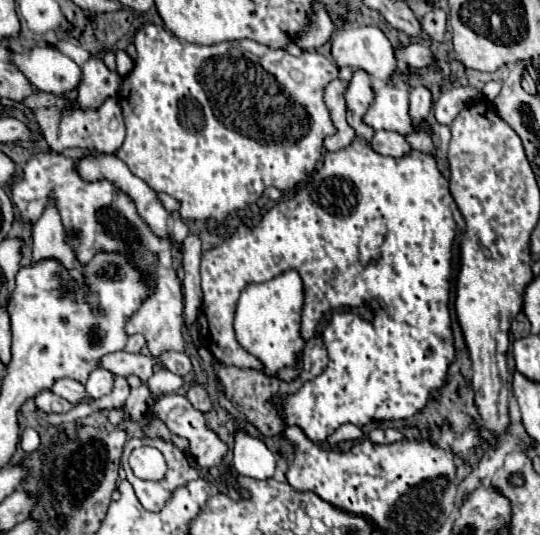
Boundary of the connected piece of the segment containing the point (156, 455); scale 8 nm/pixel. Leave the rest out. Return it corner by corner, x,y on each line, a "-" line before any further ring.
153,447
135,449
129,457
129,465
139,479
163,479
167,467
163,465
161,451

